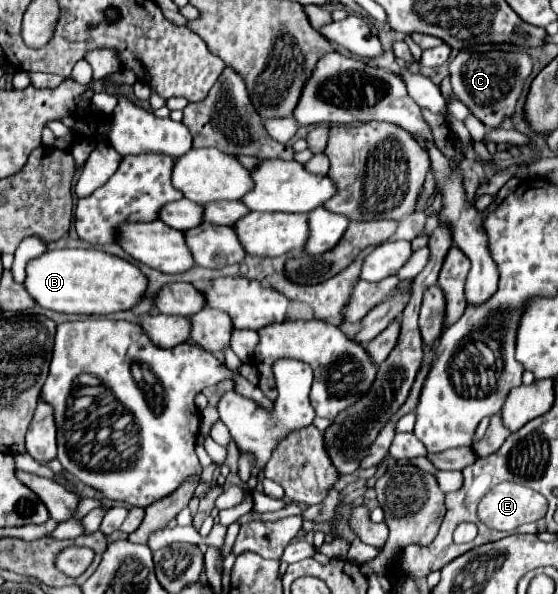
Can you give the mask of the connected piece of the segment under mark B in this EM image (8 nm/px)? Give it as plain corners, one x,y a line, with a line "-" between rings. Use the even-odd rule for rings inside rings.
66,248
48,250
34,258
26,268
24,286
42,308
64,314
106,316
130,310
142,302
148,290
148,276
142,274
136,264
108,252
94,248

